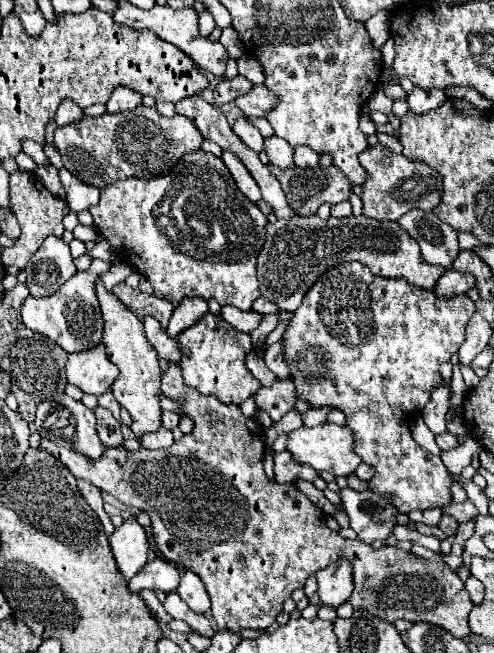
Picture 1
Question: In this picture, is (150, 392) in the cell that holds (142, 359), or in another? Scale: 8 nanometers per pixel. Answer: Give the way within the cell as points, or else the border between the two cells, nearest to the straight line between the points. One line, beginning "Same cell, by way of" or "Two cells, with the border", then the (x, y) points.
Same cell, by way of (154, 384)

